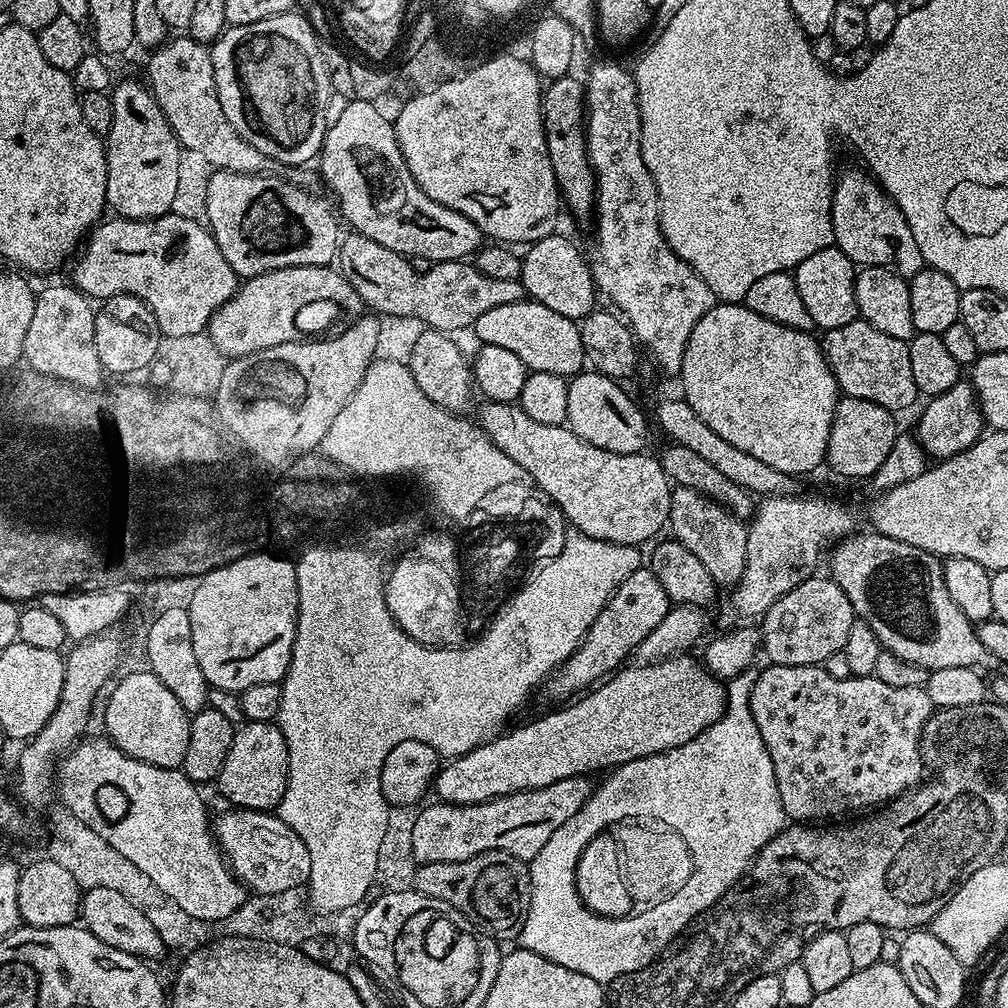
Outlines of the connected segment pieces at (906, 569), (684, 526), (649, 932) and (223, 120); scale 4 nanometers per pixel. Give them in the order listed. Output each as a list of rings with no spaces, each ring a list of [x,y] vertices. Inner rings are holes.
[[[875,530],[867,531],[857,531],[839,541],[831,549],[832,557],[829,560],[827,557],[826,568],[828,564],[830,579],[842,586],[846,598],[850,598],[850,606],[856,611],[857,621],[869,624],[881,649],[928,672],[942,670],[946,666],[966,666],[977,670],[997,667],[994,654],[990,654],[978,638],[977,625],[968,620],[966,614],[958,610],[954,598],[950,598],[941,557],[918,550],[918,546],[910,546],[910,542],[898,542],[898,538],[883,536]]]
[[[679,486],[673,487],[670,498],[670,514],[667,527],[672,528],[671,535],[682,546],[695,555],[706,566],[717,585],[735,586],[742,578],[746,566],[746,542],[748,530],[745,521],[732,516],[718,502]]]
[[[752,670],[744,672],[740,676],[733,676],[732,679],[727,681],[726,684],[726,699],[724,702],[724,713],[720,715],[720,717],[718,718],[718,722],[714,722],[706,730],[702,730],[702,734],[698,734],[694,738],[690,738],[690,742],[686,742],[685,744],[683,744],[682,746],[678,746],[674,750],[670,750],[669,752],[663,752],[662,754],[658,754],[657,756],[647,756],[646,758],[638,758],[634,762],[626,762],[625,764],[621,764],[619,768],[611,769],[611,771],[609,771],[607,775],[603,777],[603,779],[605,778],[605,780],[602,781],[601,784],[597,783],[595,785],[592,795],[589,796],[588,799],[584,801],[584,805],[582,805],[579,808],[579,810],[577,810],[577,812],[574,813],[574,815],[570,818],[570,822],[562,822],[562,826],[558,826],[558,830],[554,830],[554,834],[550,834],[550,839],[546,841],[546,846],[542,846],[542,850],[538,850],[538,854],[528,864],[528,873],[530,874],[530,886],[532,887],[532,893],[530,894],[530,906],[528,907],[528,913],[526,914],[526,918],[524,919],[524,925],[520,928],[520,935],[518,937],[519,947],[525,948],[526,950],[530,950],[534,954],[542,954],[542,958],[546,958],[550,962],[558,962],[558,966],[566,966],[566,970],[578,970],[578,974],[586,974],[586,978],[594,978],[596,981],[599,982],[599,984],[608,986],[611,985],[613,980],[618,979],[619,976],[625,976],[626,974],[630,974],[631,972],[637,972],[638,970],[642,970],[645,966],[647,966],[647,964],[653,963],[656,957],[659,956],[660,953],[663,952],[664,949],[667,948],[668,945],[676,939],[677,936],[681,935],[681,933],[683,933],[685,929],[687,929],[688,925],[691,924],[697,916],[703,916],[704,913],[707,912],[709,908],[714,907],[715,904],[718,903],[718,901],[722,899],[730,889],[737,887],[737,885],[739,885],[741,881],[745,879],[746,873],[748,869],[752,867],[752,861],[755,860],[757,854],[760,851],[762,851],[762,849],[764,849],[766,845],[768,845],[770,841],[772,841],[772,839],[774,839],[774,837],[777,836],[784,827],[786,827],[786,817],[784,811],[782,810],[782,802],[778,798],[778,782],[774,778],[774,762],[770,762],[770,754],[766,750],[766,742],[762,742],[762,734],[758,734],[758,722],[754,722],[754,714],[750,710],[750,694],[752,693],[752,687],[754,686],[756,677],[757,673]],[[629,816],[649,816],[650,818],[661,819],[662,822],[666,822],[666,825],[676,828],[678,834],[680,834],[682,838],[685,839],[686,846],[688,846],[690,851],[692,851],[693,870],[686,884],[682,886],[680,890],[674,893],[672,897],[666,898],[666,900],[661,902],[661,904],[654,905],[652,907],[645,907],[643,910],[637,911],[638,914],[636,912],[635,914],[629,914],[618,918],[600,916],[597,913],[591,912],[588,908],[585,908],[583,902],[580,900],[579,892],[576,889],[575,870],[578,866],[579,856],[584,850],[586,850],[588,842],[590,842],[596,836],[599,836],[599,834],[603,833],[605,830],[611,829],[611,824],[613,824],[613,826],[619,825],[621,821],[627,819]]]
[[[176,34],[165,40],[149,56],[152,57],[148,60],[146,87],[158,102],[166,122],[172,128],[172,133],[176,135],[176,140],[185,153],[193,152],[194,155],[201,156],[212,170],[251,176],[262,176],[273,171],[274,161],[266,154],[262,154],[262,150],[250,146],[250,142],[246,142],[246,138],[242,138],[242,134],[238,134],[238,130],[230,126],[230,118],[226,118],[225,112],[222,111],[222,102],[216,93],[212,54],[205,45],[199,44],[187,34]]]

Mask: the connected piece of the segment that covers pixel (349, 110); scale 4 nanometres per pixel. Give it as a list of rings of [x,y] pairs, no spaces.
[[[371,100],[348,101],[346,110],[342,110],[342,115],[338,117],[338,122],[329,124],[328,132],[324,135],[324,144],[320,148],[320,172],[336,199],[335,207],[343,223],[348,223],[347,227],[351,231],[361,232],[366,238],[386,246],[386,250],[394,250],[400,256],[415,258],[417,261],[420,259],[441,264],[447,260],[468,260],[475,257],[485,243],[484,233],[478,225],[470,222],[470,218],[434,202],[420,189],[406,166],[406,158],[396,140],[393,121],[389,117],[387,120],[376,107]]]

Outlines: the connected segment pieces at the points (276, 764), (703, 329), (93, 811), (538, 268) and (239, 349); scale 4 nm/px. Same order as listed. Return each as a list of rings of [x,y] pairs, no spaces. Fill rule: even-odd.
[[[253,720],[241,723],[234,734],[234,742],[230,742],[226,762],[222,762],[222,770],[215,778],[214,788],[235,807],[272,812],[280,807],[287,781],[288,751],[279,723]]]
[[[718,302],[694,326],[690,342],[686,342],[686,354],[678,373],[684,387],[682,399],[730,446],[754,454],[754,458],[766,462],[766,466],[774,466],[774,470],[793,474],[812,472],[825,463],[838,399],[836,376],[824,356],[821,341],[814,337],[812,332],[770,322],[770,318],[754,314],[743,302]]]
[[[84,738],[61,759],[54,776],[54,792],[65,805],[67,812],[74,814],[98,838],[102,838],[122,858],[134,862],[146,878],[161,894],[174,901],[190,918],[223,922],[234,910],[238,910],[246,899],[246,889],[229,868],[215,837],[210,831],[208,808],[200,797],[201,789],[192,783],[180,768],[159,768],[126,755],[111,740],[88,740]]]
[[[553,234],[527,245],[520,262],[519,281],[531,299],[542,306],[550,306],[554,314],[570,318],[577,322],[589,316],[597,307],[598,289],[592,277],[592,266],[587,255],[580,253],[580,248],[572,240],[561,234]]]
[[[294,266],[247,277],[210,318],[206,335],[225,358],[249,356],[270,346],[294,344],[301,338],[327,333],[343,312],[348,318],[356,318],[364,311],[354,286],[335,267]]]

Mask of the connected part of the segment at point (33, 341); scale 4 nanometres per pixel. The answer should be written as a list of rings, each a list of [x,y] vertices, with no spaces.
[[[71,283],[52,284],[49,288],[39,289],[34,302],[34,315],[30,317],[30,327],[26,330],[23,363],[44,375],[99,389],[102,369],[98,346],[94,346],[95,321],[93,301]]]

